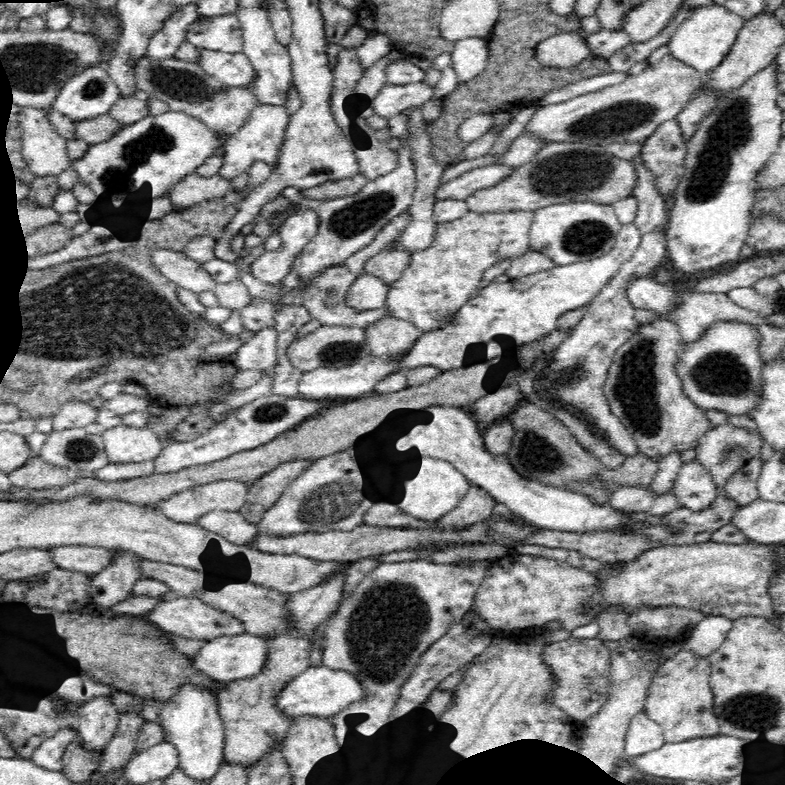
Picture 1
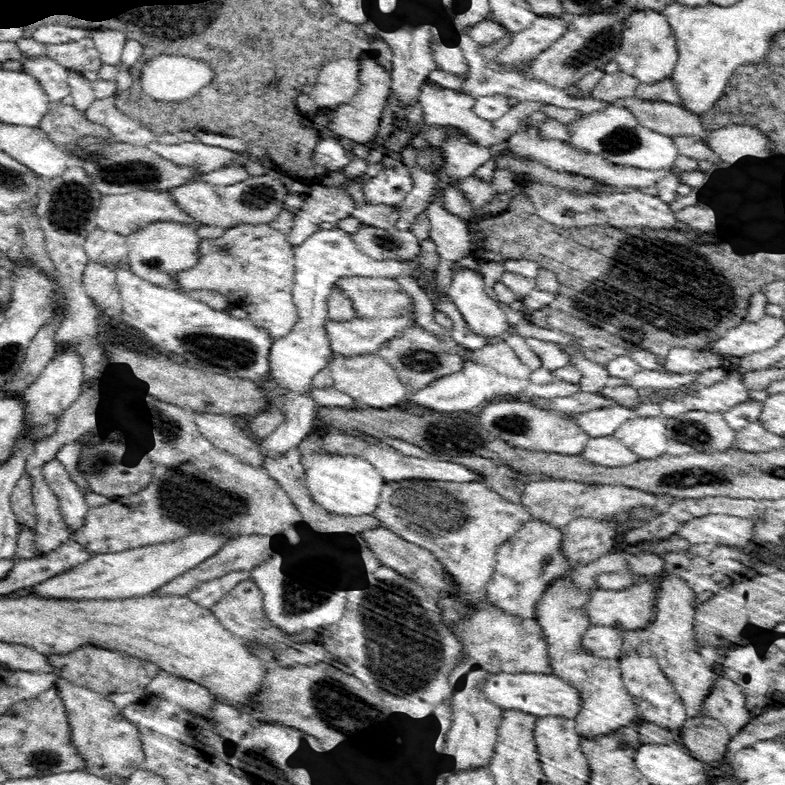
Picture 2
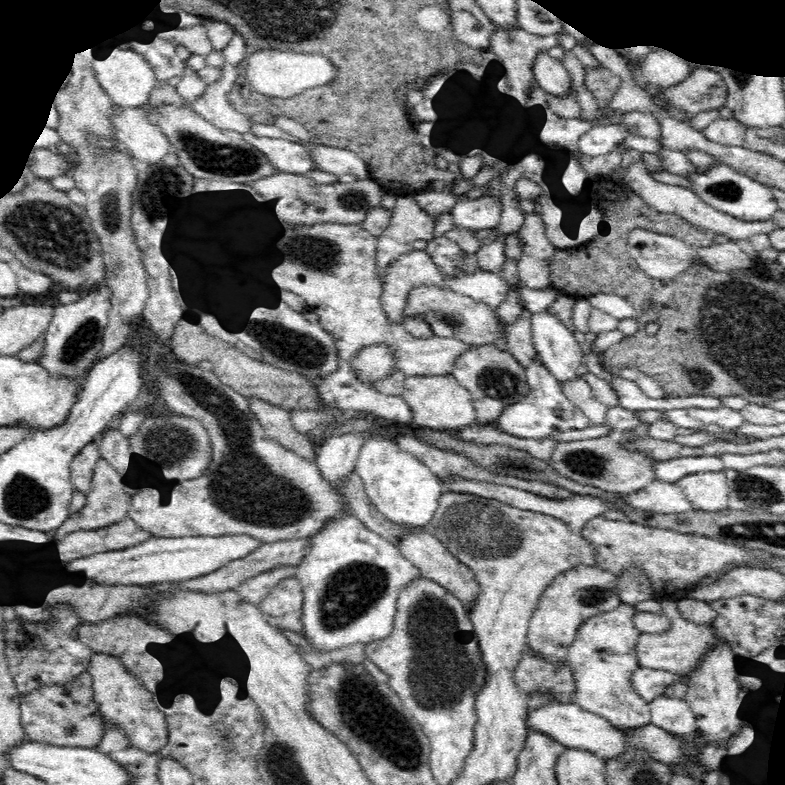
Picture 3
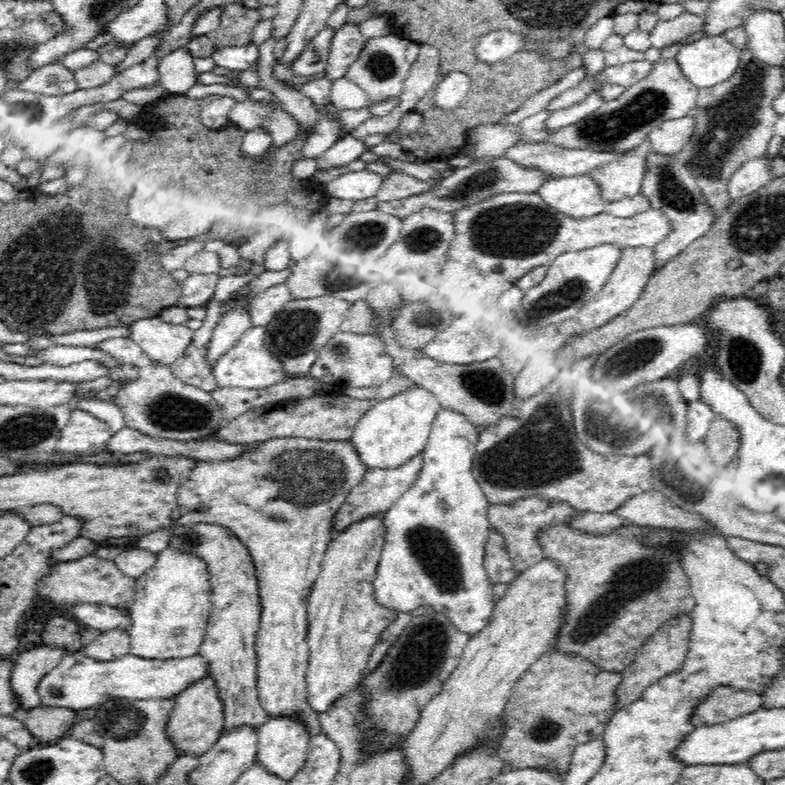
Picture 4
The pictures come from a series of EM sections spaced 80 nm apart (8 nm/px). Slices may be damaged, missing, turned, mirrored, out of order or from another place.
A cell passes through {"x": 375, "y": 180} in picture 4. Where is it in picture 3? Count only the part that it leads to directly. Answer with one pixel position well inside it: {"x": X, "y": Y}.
{"x": 481, "y": 214}

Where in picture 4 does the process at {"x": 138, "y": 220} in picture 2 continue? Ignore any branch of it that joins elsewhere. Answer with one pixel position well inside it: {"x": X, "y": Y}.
{"x": 621, "y": 179}

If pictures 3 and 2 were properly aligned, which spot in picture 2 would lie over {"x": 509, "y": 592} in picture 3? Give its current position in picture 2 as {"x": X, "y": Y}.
{"x": 461, "y": 565}

